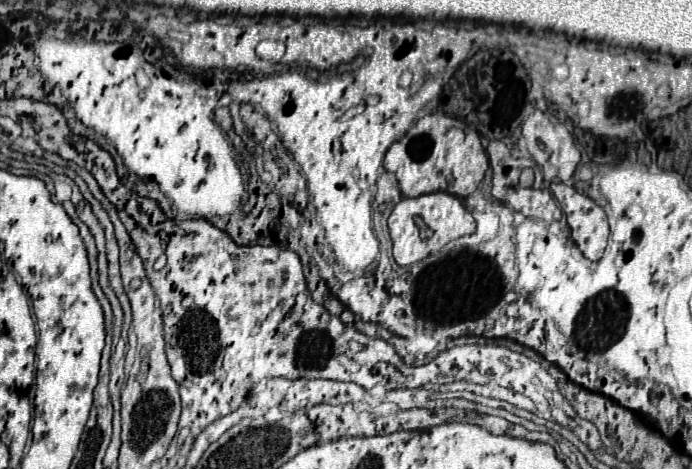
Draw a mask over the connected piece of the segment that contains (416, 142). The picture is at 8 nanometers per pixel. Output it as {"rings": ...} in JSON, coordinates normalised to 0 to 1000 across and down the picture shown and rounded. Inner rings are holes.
{"rings":[[[633,243],[607,252],[575,303],[564,311],[555,337],[555,358],[566,367],[584,418],[607,418],[630,405],[673,422],[691,397],[705,362],[705,333],[697,316],[694,290],[673,260]]]}

